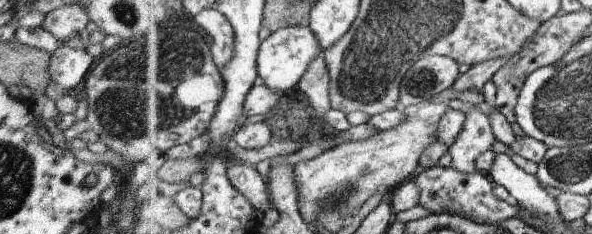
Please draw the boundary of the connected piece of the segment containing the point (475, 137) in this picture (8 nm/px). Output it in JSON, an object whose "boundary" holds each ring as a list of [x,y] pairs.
{"boundary":[[[473,105],[466,115],[463,132],[454,145],[449,147],[452,167],[459,172],[469,174],[478,170],[478,158],[490,151],[499,141],[495,136],[490,117],[486,117]]]}

